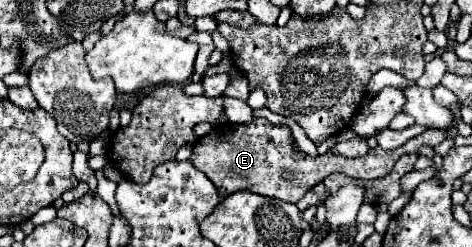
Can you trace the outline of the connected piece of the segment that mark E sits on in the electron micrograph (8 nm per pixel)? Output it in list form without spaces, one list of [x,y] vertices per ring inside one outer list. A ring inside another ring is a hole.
[[[254,118],[248,124],[220,124],[210,134],[198,138],[192,148],[190,162],[194,168],[198,168],[210,178],[210,182],[216,186],[222,198],[238,190],[250,190],[262,196],[286,202],[298,202],[306,194],[306,190],[322,182],[332,172],[342,172],[350,178],[364,178],[364,180],[382,178],[392,170],[392,166],[402,154],[418,152],[422,146],[436,148],[446,138],[448,134],[444,130],[428,128],[426,132],[410,138],[406,144],[402,144],[396,150],[382,150],[380,146],[376,146],[370,148],[368,154],[360,158],[342,158],[342,156],[332,156],[330,152],[316,158],[310,156],[300,158],[294,152],[288,126],[274,126],[266,118]]]

